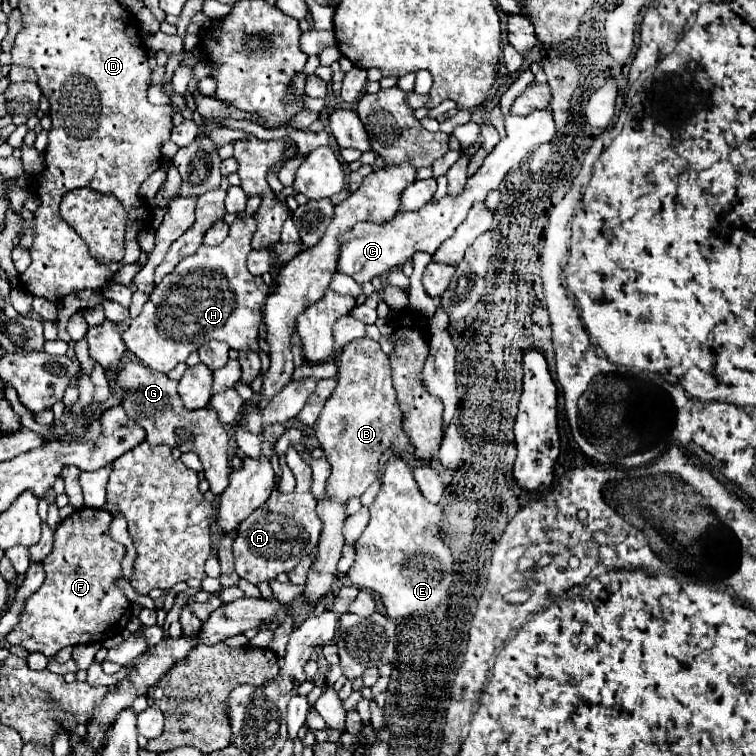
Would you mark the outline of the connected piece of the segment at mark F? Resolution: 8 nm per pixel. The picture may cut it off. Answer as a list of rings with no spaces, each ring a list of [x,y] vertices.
[[[83,507],[73,511],[65,521],[59,523],[55,531],[53,551],[43,559],[47,577],[43,585],[33,595],[27,597],[19,623],[13,627],[13,631],[5,635],[7,643],[21,645],[29,653],[39,651],[45,657],[55,657],[63,647],[73,647],[81,643],[101,643],[125,631],[127,621],[131,617],[131,603],[113,583],[117,577],[121,577],[121,559],[125,555],[125,547],[107,535],[111,519],[113,519],[111,513],[105,509]]]

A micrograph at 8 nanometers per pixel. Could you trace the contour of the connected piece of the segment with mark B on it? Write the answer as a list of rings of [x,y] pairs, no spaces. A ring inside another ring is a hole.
[[[369,337],[353,341],[341,351],[337,363],[339,385],[333,391],[331,399],[325,403],[315,423],[315,435],[321,443],[321,449],[325,451],[325,457],[331,463],[331,477],[327,487],[329,499],[317,503],[317,515],[323,521],[323,531],[317,545],[317,555],[305,581],[303,599],[307,605],[313,605],[317,599],[321,599],[337,577],[337,561],[345,543],[341,535],[343,521],[347,517],[345,501],[349,497],[361,497],[365,489],[379,479],[379,459],[385,449],[395,447],[403,451],[411,445],[409,437],[401,429],[403,415],[397,407],[397,397],[393,391],[389,357],[381,351],[379,343]]]

